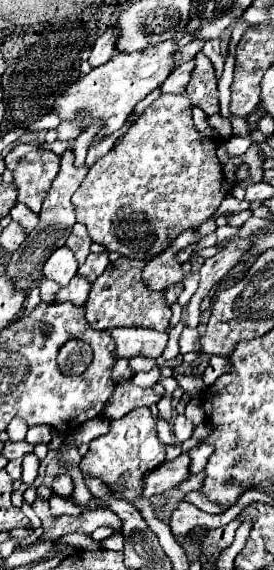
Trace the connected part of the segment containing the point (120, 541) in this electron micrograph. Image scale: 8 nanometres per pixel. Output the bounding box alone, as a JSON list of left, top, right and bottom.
[100,531,124,551]

